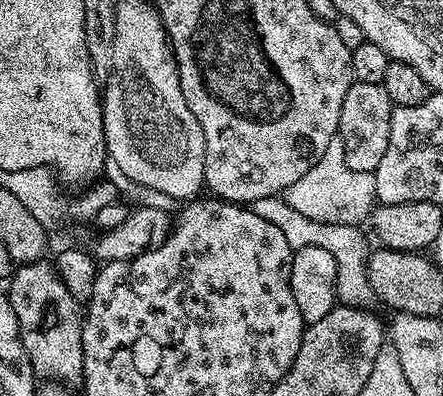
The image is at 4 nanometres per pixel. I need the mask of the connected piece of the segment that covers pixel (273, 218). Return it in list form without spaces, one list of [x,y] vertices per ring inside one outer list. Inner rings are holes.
[[[282,196],[256,200],[252,208],[256,216],[268,220],[268,224],[284,232],[284,240],[288,240],[291,251],[311,246],[312,248],[328,248],[328,252],[332,252],[333,258],[336,259],[336,298],[341,305],[363,308],[375,305],[376,299],[366,276],[366,259],[370,257],[371,247],[366,246],[366,238],[361,234],[358,226],[324,224],[320,220],[308,220],[308,216],[296,212],[296,208],[292,208]]]

